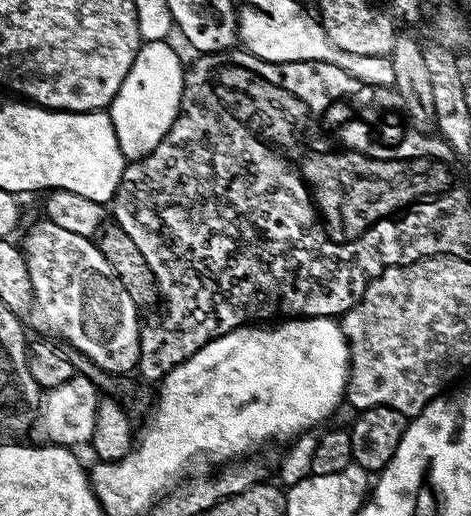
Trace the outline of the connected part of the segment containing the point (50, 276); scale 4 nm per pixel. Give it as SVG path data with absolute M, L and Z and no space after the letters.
M42 219L40 223L26 234L25 244L23 243L35 308L41 311L42 318L70 344L70 349L82 352L104 372L132 373L139 358L143 324L142 321L137 321L139 309L135 302L131 302L131 294L123 290L123 282L119 282L115 270L107 266L107 258L103 258L90 237L71 234L71 230L63 230L63 226L55 226L55 222L50 220Z

